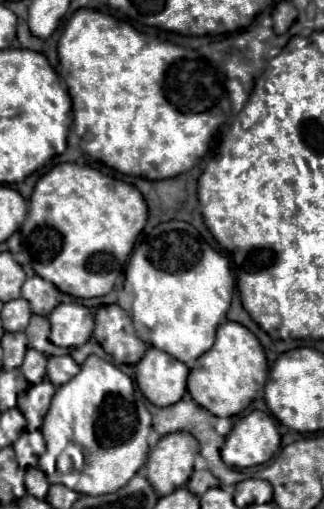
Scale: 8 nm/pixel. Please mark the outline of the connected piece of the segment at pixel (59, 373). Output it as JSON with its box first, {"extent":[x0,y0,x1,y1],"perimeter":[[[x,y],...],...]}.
{"extent":[48,355,80,387],"perimeter":[[[70,355],[48,357],[48,379],[56,387],[60,387],[62,383],[70,381],[78,371],[80,371],[80,365]]]}

